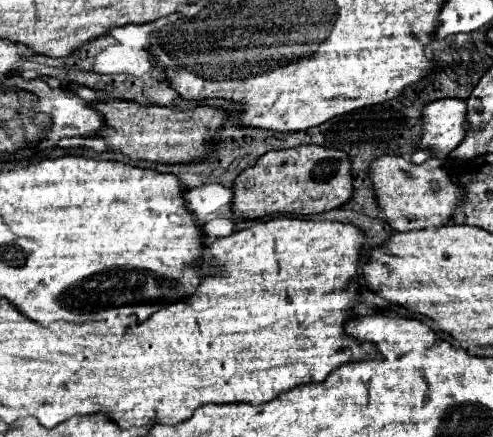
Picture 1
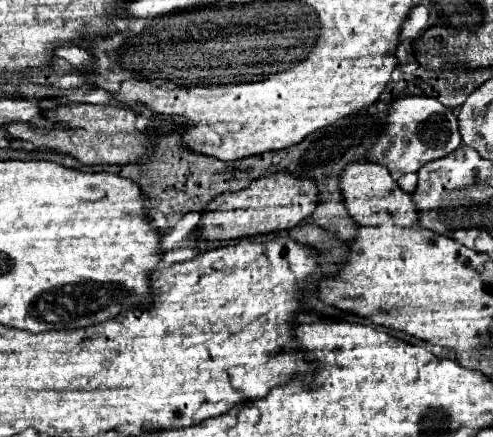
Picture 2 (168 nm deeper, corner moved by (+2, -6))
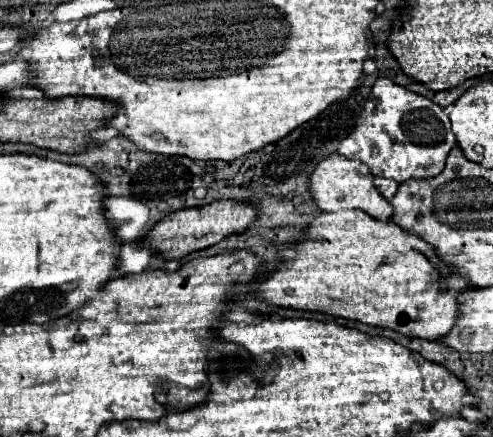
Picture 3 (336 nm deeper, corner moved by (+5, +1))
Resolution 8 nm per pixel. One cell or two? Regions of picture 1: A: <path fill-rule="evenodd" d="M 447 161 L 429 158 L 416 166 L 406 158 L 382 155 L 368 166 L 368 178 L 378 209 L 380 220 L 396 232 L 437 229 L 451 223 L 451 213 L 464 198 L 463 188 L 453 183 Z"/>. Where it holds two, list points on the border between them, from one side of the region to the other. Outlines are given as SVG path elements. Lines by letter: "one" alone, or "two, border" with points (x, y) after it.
A: one

